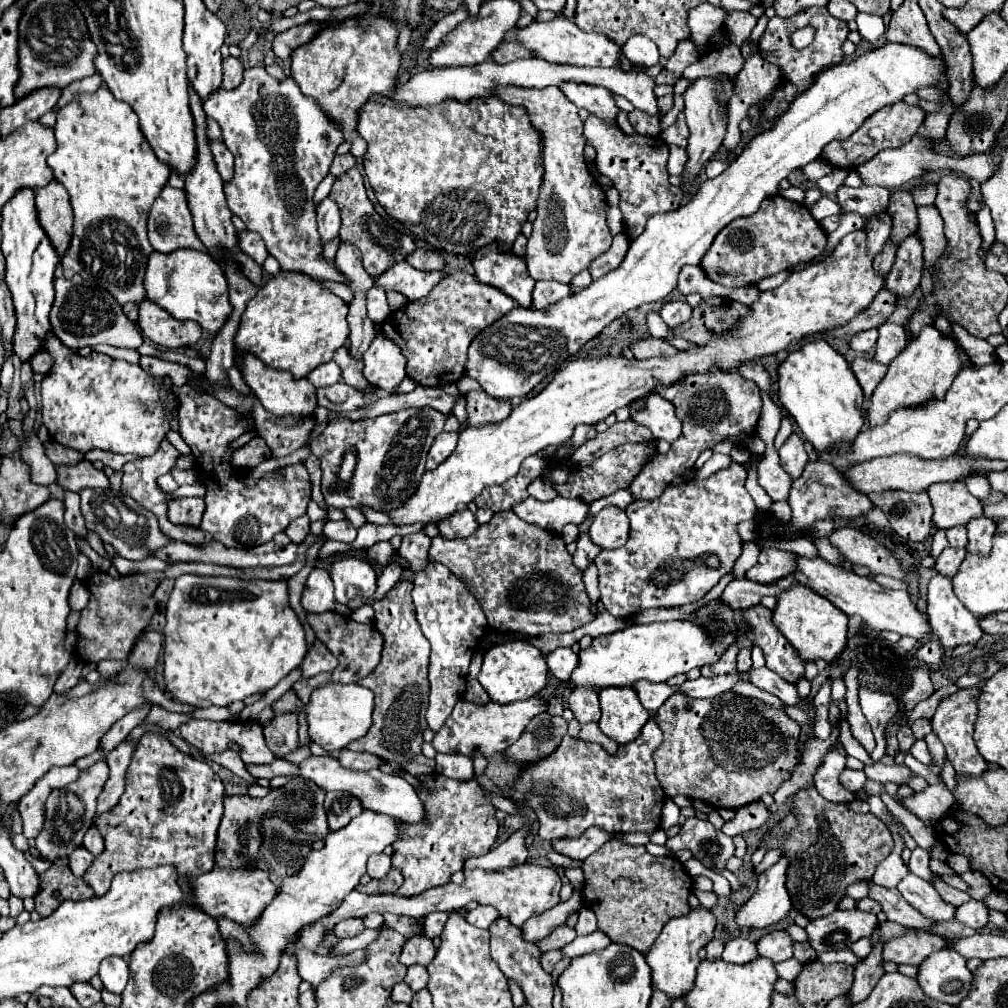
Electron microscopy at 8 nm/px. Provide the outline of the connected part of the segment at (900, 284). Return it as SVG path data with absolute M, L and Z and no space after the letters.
M915 231L907 239L903 239L903 243L897 249L895 263L885 279L887 289L895 289L895 293L899 293L899 299L911 295L921 281L921 269L923 269L923 245L919 233Z

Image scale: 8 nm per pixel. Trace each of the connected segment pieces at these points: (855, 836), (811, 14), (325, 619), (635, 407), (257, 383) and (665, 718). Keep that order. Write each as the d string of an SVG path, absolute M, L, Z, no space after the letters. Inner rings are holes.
M813 785L799 791L791 805L789 813L797 817L797 827L783 833L779 823L775 823L761 839L761 845L781 849L783 857L789 859L785 887L791 895L791 903L795 911L813 921L833 913L851 883L873 877L875 867L891 853L893 839L877 817L871 813L855 813L849 803L831 803L823 799Z
M811 7L811 9L803 9L803 11L801 11L799 15L795 15L795 17L789 17L789 19L773 17L773 19L769 21L769 25L767 25L763 37L759 39L759 51L761 51L761 57L763 57L765 61L769 61L769 63L773 63L773 65L777 65L777 67L781 69L781 79L783 79L783 81L781 81L781 85L771 93L769 101L765 101L765 103L761 105L761 115L763 115L765 121L773 121L773 119L777 119L779 115L783 115L785 109L791 105L791 101L793 101L799 93L803 93L805 89L809 89L811 83L813 83L813 79L815 79L821 71L825 71L825 69L833 67L833 65L839 65L839 63L845 61L845 53L841 51L841 47L843 47L847 35L849 35L847 23L845 23L845 21L839 21L839 19L835 19L835 17L831 17L829 11L827 11L827 7ZM807 25L811 25L811 27L815 29L813 43L811 43L809 47L797 51L797 49L793 49L793 47L789 45L789 37L791 37L793 31L797 31L797 29L801 29L801 27L807 27Z
M335 611L307 613L307 623L315 631L315 637L339 659L339 665L331 673L335 683L357 683L359 679L367 677L367 673L371 673L375 669L375 665L379 663L383 641L379 637L379 633L375 633L375 629L371 629L371 625L355 623L351 617L345 617Z
M653 393L643 401L635 401L631 407L631 419L649 427L655 439L665 439L673 443L681 435L681 421L675 415L675 407Z
M251 353L243 357L245 365L241 365L241 375L243 381L249 385L253 395L261 401L261 405L275 413L275 415L293 415L293 417L313 417L313 411L317 407L317 397L315 397L315 387L303 377L295 379L287 371L275 371L271 367L265 367L263 361L255 359Z
M731 691L713 699L691 699L675 693L655 713L649 713L649 717L663 731L663 743L655 749L653 759L657 765L659 783L669 797L685 795L717 809L739 809L759 801L765 793L775 793L779 785L791 777L791 769L797 765L799 723L791 719L791 729L781 729L783 723L789 723L789 717L759 699L741 697Z

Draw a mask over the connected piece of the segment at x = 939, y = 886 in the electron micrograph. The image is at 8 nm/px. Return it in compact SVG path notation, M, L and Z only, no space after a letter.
M933 875L933 885L935 885L937 893L941 895L941 899L943 899L945 903L953 905L953 907L959 907L959 905L963 905L963 903L967 903L967 901L971 899L965 891L959 891L959 889L949 887L947 883L943 883L943 881L941 881L939 877L935 877L935 875Z

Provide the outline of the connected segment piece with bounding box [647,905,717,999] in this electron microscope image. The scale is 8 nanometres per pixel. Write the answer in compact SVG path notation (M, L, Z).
M703 905L691 909L687 915L675 917L665 923L663 931L659 933L657 941L653 943L651 951L647 953L647 965L651 967L651 977L653 985L657 989L663 989L671 999L679 999L687 989L691 989L697 973L697 965L701 963L699 959L699 949L705 947L713 939L717 919L711 909L705 909Z

